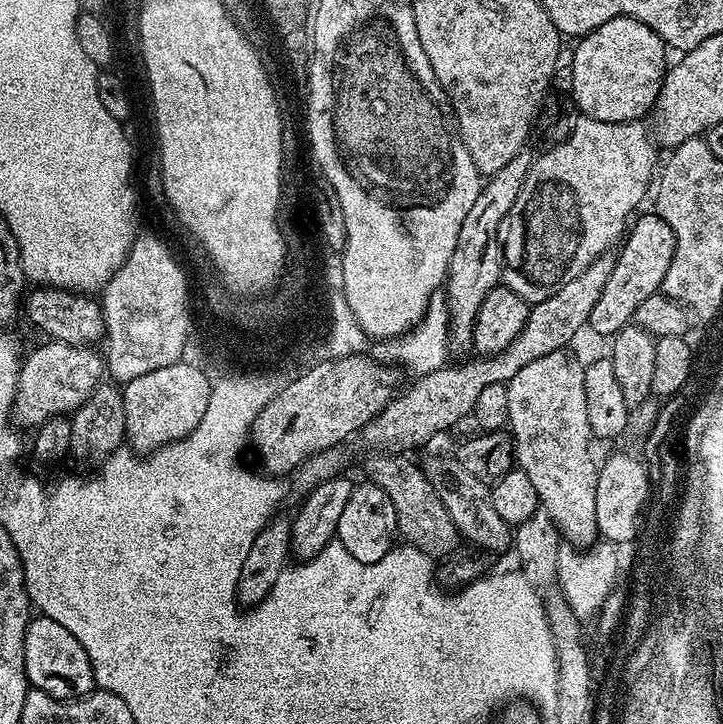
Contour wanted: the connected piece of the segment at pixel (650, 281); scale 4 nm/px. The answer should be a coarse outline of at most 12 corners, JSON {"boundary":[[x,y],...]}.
{"boundary":[[635,217],[587,327],[605,338],[663,289],[674,230]]}

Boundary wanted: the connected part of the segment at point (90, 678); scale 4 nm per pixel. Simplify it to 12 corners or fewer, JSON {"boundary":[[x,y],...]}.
{"boundary":[[36,614],[24,635],[31,687],[79,700],[97,687],[82,642]]}

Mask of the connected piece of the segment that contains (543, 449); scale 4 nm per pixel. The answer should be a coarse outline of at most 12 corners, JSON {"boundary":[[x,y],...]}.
{"boundary":[[584,364],[508,381],[515,463],[561,537],[598,540]]}

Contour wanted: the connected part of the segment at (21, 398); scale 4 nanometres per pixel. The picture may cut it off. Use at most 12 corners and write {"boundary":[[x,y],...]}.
{"boundary":[[51,340],[25,355],[13,417],[30,428],[92,393],[81,349]]}

